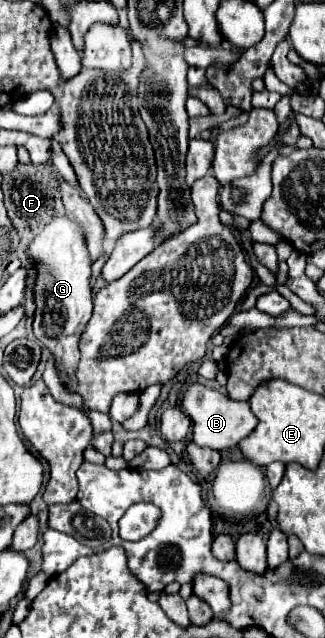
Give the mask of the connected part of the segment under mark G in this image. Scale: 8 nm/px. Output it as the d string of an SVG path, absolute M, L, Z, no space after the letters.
M53 217L51 223L31 241L27 247L29 257L33 259L35 275L35 319L33 333L35 337L51 351L57 361L59 371L69 375L69 389L73 389L73 369L77 367L77 339L81 337L87 321L91 319L93 299L91 299L91 263L83 229L79 223L67 217Z

